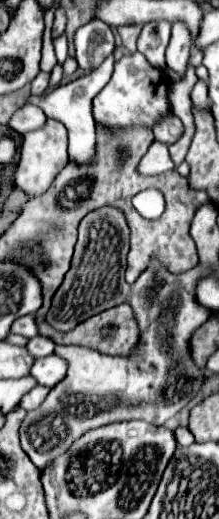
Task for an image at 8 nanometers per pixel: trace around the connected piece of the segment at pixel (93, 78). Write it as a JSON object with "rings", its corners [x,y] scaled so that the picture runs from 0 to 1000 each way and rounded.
{"rings":[[[489,108],[470,116],[470,123],[443,127],[434,135],[416,135],[406,143],[388,143],[333,158],[279,162],[269,170],[233,173],[215,181],[187,181],[187,185],[142,181],[123,189],[123,200],[178,204],[215,220],[215,227],[251,227],[306,243],[306,250],[315,250],[315,304],[361,312],[361,316],[388,316],[425,304],[425,293],[434,293],[434,227],[416,216],[416,197],[443,185],[443,177],[498,158],[507,139],[516,139],[516,108]]]}

